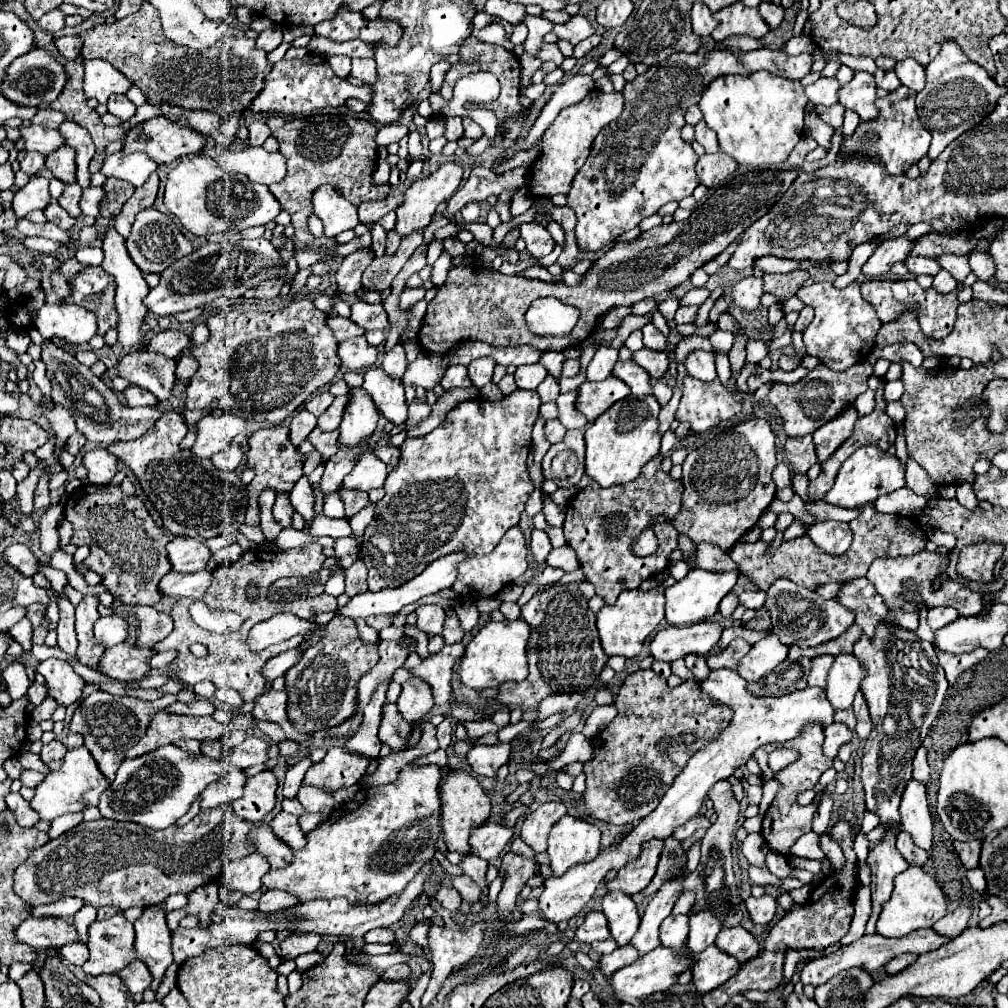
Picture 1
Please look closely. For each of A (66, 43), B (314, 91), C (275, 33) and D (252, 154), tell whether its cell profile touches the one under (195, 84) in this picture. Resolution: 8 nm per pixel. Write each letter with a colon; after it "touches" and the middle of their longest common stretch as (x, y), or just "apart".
A: touches (82, 44)
B: touches (261, 89)
C: touches (260, 48)
D: apart

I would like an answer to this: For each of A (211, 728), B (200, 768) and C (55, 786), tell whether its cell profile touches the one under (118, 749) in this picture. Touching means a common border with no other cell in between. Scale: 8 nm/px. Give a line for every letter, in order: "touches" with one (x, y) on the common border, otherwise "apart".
A: touches (145, 731)
B: touches (117, 769)
C: touches (96, 763)

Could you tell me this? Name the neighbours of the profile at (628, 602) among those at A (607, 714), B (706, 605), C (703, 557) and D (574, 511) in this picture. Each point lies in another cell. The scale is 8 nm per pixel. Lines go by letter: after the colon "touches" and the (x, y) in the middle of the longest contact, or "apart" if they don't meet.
A: apart
B: touches (664, 603)
C: apart
D: touches (619, 595)

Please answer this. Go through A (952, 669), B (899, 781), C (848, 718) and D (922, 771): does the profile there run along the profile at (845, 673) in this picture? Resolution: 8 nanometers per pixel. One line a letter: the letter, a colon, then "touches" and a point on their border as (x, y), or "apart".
A: apart
B: touches (862, 667)
C: touches (842, 709)
D: apart

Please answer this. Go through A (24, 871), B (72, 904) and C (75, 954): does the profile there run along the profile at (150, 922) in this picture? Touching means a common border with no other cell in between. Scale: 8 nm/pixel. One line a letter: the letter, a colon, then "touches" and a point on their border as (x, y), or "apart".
A: touches (152, 905)
B: apart
C: apart

